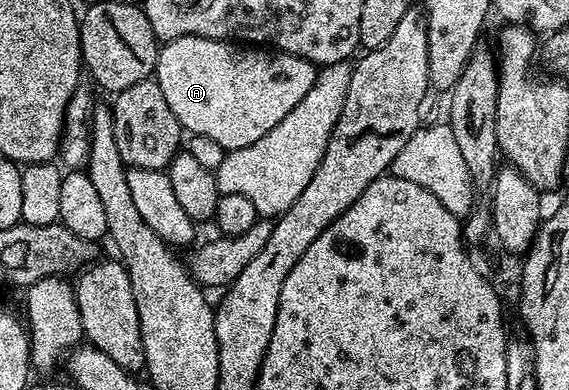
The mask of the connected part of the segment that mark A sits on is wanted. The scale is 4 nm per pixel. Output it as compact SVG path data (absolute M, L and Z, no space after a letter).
M184 36L165 41L160 46L160 55L156 61L154 81L162 88L170 112L178 116L181 127L189 135L197 134L222 144L225 152L246 148L254 140L262 140L274 124L286 116L310 92L316 83L318 68L313 62L307 62L302 56L283 54L281 50L271 48L249 48L244 44L220 42L216 38L198 38Z

